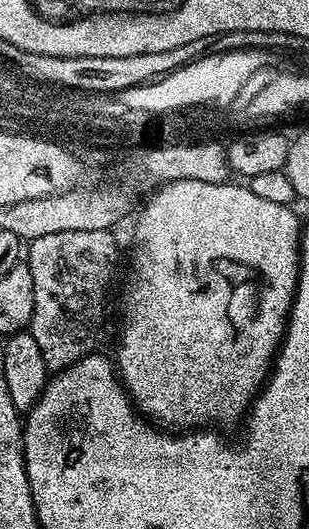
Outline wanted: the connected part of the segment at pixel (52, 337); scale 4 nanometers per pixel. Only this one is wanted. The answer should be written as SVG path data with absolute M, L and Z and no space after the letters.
M59 230L59 234L46 234L43 238L35 238L27 244L27 263L31 270L31 282L35 282L35 310L31 314L28 331L39 342L39 350L43 350L43 362L50 370L64 370L70 368L77 360L94 351L93 339L97 336L97 327L105 316L105 295L109 292L109 283L117 272L117 240L109 230Z

